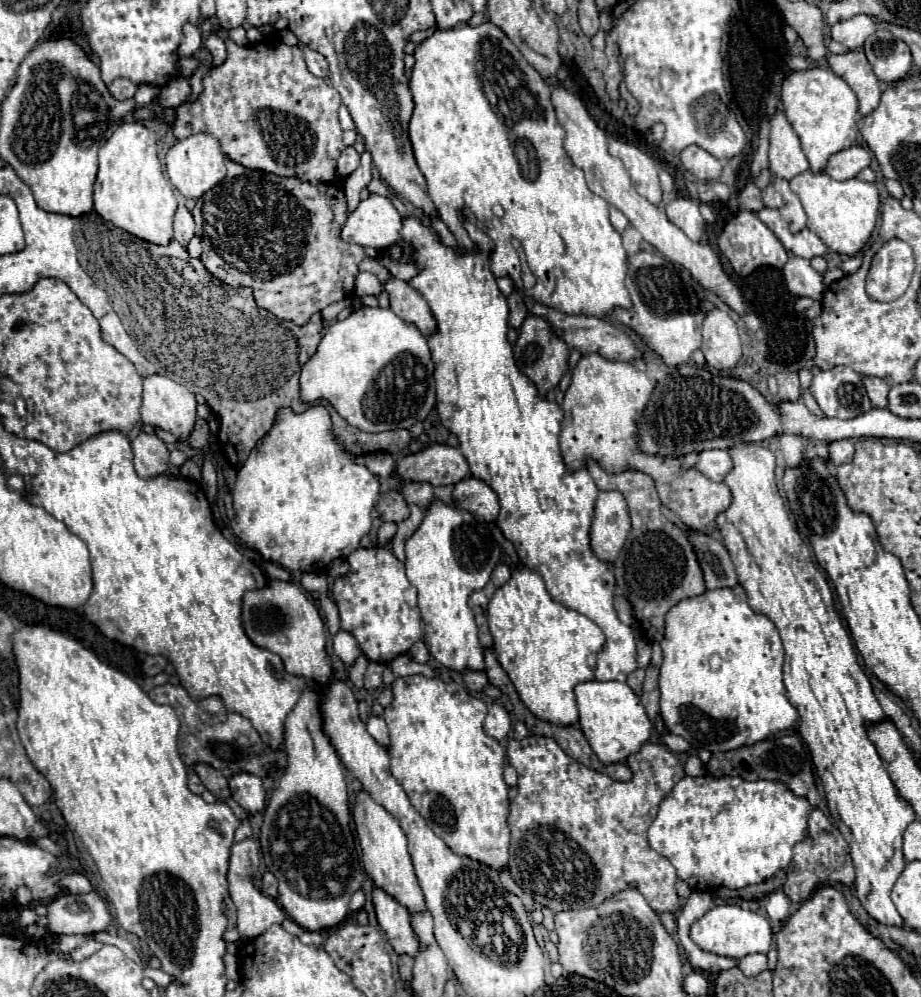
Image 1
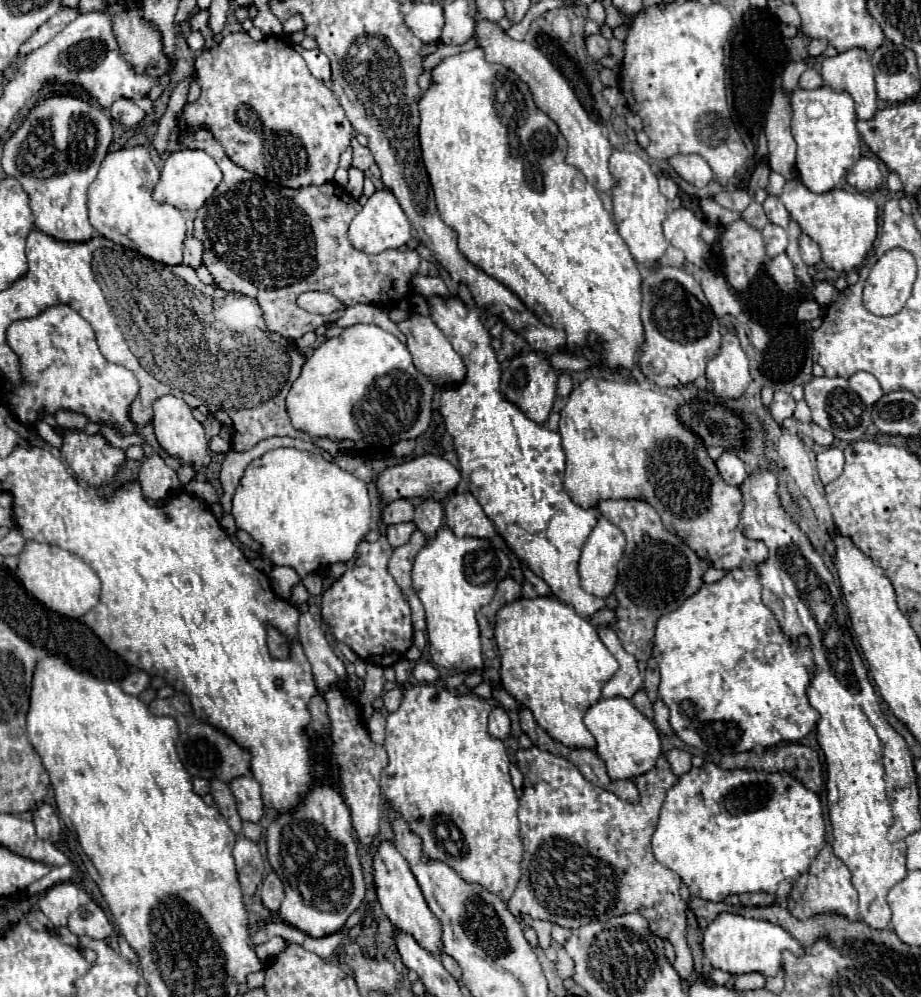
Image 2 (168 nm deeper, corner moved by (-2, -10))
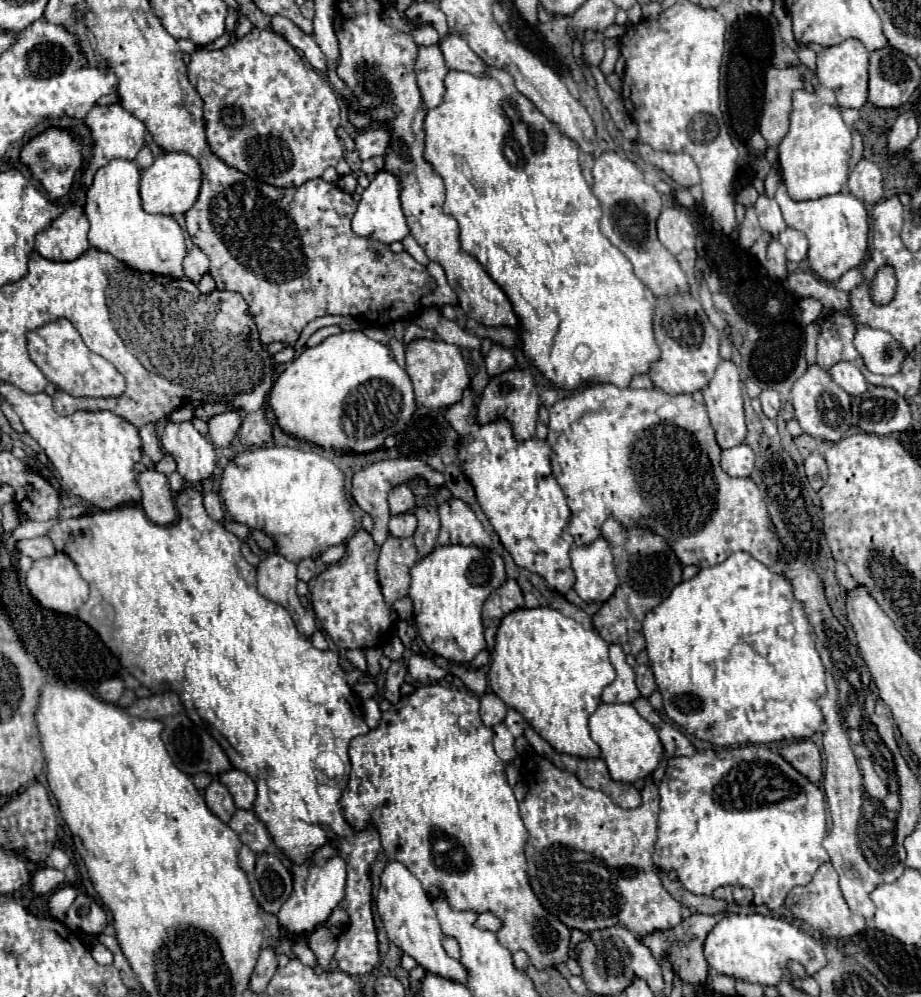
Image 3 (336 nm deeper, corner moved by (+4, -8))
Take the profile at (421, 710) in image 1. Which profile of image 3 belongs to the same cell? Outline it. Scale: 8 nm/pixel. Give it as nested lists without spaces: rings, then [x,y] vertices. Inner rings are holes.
[[[440,683],[424,685],[424,687],[418,687],[414,693],[402,697],[396,705],[392,705],[386,713],[382,713],[382,719],[380,719],[380,725],[362,735],[362,737],[356,737],[352,739],[350,743],[350,761],[352,761],[352,773],[350,773],[350,781],[348,781],[348,787],[344,791],[344,799],[340,801],[342,807],[344,807],[344,817],[348,819],[348,823],[356,829],[364,829],[366,825],[374,825],[380,833],[380,839],[382,839],[382,849],[386,851],[386,857],[390,861],[400,861],[404,863],[410,873],[422,883],[422,887],[426,889],[426,893],[430,897],[438,895],[440,891],[446,893],[452,909],[470,909],[470,911],[478,911],[478,913],[484,913],[484,911],[492,911],[496,913],[502,921],[504,921],[504,927],[498,931],[498,939],[504,947],[508,947],[512,953],[522,949],[528,953],[530,957],[530,963],[534,967],[560,967],[566,959],[568,959],[568,943],[570,943],[570,929],[564,927],[554,915],[548,915],[548,911],[544,911],[540,907],[540,901],[536,899],[536,895],[532,895],[532,889],[528,887],[528,875],[526,875],[526,857],[524,857],[524,843],[528,839],[528,831],[520,819],[520,813],[518,813],[518,801],[506,781],[506,773],[504,773],[504,763],[500,761],[500,757],[496,755],[494,751],[494,745],[492,745],[492,729],[486,727],[480,719],[480,701],[476,695],[466,690],[457,690],[455,688],[449,688],[441,685]]]

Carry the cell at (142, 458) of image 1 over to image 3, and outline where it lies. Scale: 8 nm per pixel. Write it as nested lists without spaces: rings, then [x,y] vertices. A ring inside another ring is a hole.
[[[146,469],[138,475],[138,485],[142,491],[142,509],[148,519],[158,525],[170,525],[176,519],[174,497],[168,487],[168,477],[156,469]]]

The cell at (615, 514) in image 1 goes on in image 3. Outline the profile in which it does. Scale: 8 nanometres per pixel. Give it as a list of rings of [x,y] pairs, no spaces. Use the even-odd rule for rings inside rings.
[[[604,537],[584,547],[572,547],[570,561],[576,575],[574,591],[582,601],[604,603],[614,593],[618,577],[614,573],[612,547]]]

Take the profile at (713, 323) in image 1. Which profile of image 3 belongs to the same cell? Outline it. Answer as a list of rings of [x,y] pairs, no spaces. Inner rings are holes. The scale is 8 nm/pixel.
[[[726,359],[720,361],[712,381],[702,389],[702,395],[720,449],[730,449],[744,443],[746,423],[744,423],[744,409],[742,409],[742,381],[740,381],[740,369],[734,365],[734,361],[726,361]]]

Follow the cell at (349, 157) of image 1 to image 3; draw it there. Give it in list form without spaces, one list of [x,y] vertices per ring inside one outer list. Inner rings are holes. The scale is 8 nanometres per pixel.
[[[374,129],[374,131],[368,131],[368,133],[362,133],[354,139],[356,143],[356,151],[360,155],[362,161],[370,159],[370,157],[376,157],[376,155],[384,155],[386,147],[388,147],[388,133],[384,129]]]

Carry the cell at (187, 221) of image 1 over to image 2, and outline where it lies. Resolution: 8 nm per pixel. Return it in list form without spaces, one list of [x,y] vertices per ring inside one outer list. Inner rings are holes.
[[[188,235],[184,241],[184,265],[190,265],[192,269],[202,265],[202,243],[192,235]]]

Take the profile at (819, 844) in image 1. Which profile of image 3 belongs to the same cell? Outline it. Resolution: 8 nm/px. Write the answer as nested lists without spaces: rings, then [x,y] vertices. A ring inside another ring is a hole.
[[[824,863],[818,867],[818,871],[814,873],[812,881],[804,887],[794,887],[790,891],[790,895],[786,897],[786,911],[796,917],[796,919],[802,919],[806,925],[810,925],[814,931],[820,931],[828,937],[836,937],[838,941],[844,941],[844,939],[850,939],[852,935],[864,931],[868,925],[866,925],[866,919],[852,913],[842,897],[842,891],[840,891],[840,885],[838,885],[838,873],[836,869],[832,867],[832,863]]]

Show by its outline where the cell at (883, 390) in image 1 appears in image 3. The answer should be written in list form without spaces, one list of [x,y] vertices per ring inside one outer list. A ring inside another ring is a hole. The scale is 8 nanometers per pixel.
[[[840,361],[828,373],[832,375],[832,381],[838,383],[852,397],[858,397],[858,395],[862,395],[868,389],[868,383],[866,383],[864,375],[860,373],[860,369],[854,363]]]

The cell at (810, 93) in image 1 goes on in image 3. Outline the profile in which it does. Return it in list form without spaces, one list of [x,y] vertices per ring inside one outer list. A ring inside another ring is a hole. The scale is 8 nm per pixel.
[[[804,89],[794,91],[790,131],[782,139],[778,149],[782,179],[792,199],[804,201],[840,193],[842,185],[848,179],[850,153],[852,133],[850,127],[840,117],[840,107],[822,103],[816,93],[808,93]]]

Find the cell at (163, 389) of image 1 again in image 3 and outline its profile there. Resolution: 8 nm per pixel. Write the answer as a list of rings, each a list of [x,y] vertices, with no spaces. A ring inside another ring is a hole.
[[[168,421],[160,441],[164,451],[176,459],[178,473],[186,481],[198,483],[212,475],[216,451],[212,443],[196,431],[192,421]]]

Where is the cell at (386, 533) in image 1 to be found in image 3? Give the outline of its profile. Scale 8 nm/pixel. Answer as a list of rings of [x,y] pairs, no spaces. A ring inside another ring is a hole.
[[[402,513],[390,517],[390,535],[392,537],[410,537],[416,529],[416,517],[412,513]]]

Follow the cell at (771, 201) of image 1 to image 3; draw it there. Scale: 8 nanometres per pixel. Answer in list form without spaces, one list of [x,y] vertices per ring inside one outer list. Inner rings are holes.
[[[760,195],[758,201],[754,203],[756,207],[756,213],[758,213],[758,219],[760,219],[760,227],[772,235],[778,235],[780,231],[786,229],[786,223],[780,215],[780,207],[774,199],[766,197],[766,195]]]

